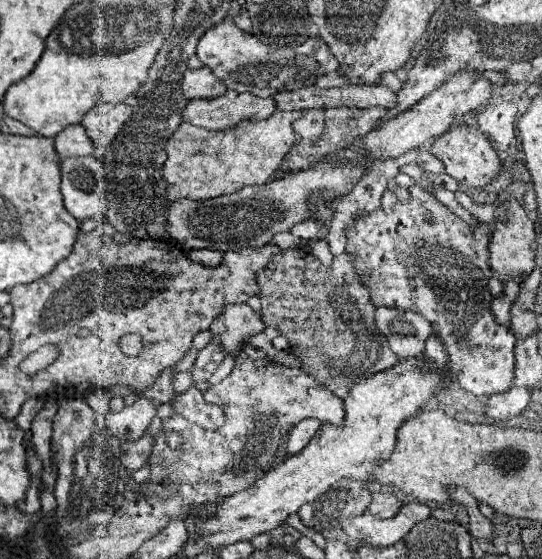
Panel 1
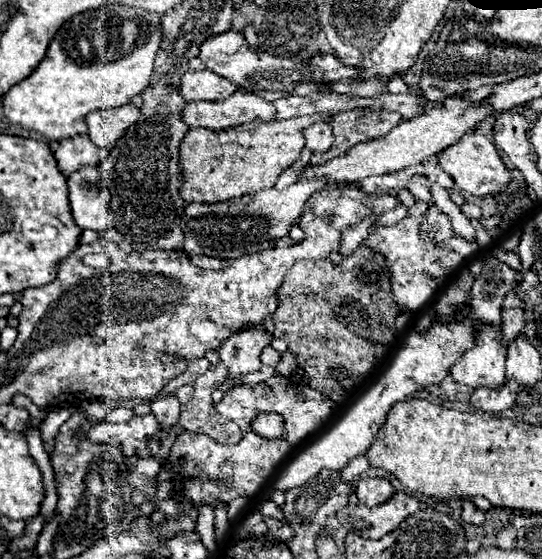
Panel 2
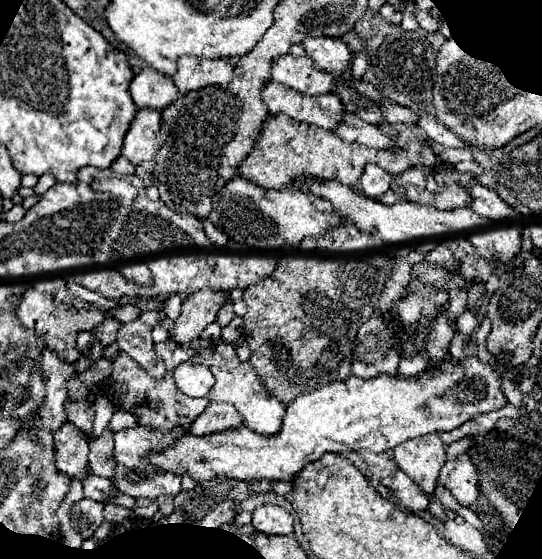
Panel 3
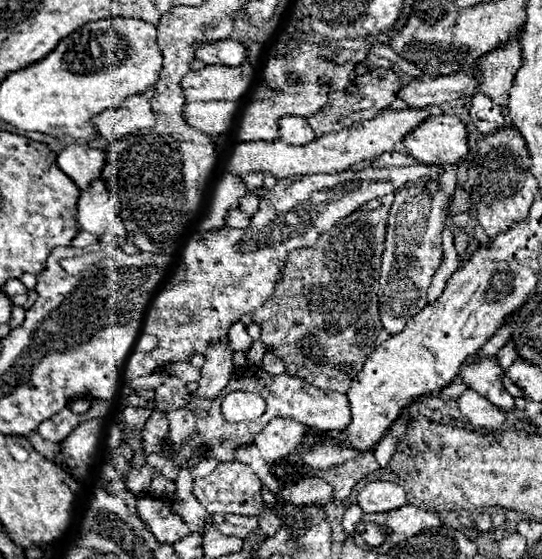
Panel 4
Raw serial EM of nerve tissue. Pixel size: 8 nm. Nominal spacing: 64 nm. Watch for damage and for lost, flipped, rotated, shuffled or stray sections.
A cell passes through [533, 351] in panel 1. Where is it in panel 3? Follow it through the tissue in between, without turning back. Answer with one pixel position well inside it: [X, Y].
[460, 476]

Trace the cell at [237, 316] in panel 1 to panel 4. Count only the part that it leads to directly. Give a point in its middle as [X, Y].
[216, 375]

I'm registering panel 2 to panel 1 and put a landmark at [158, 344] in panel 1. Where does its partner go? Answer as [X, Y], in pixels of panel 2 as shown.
[167, 353]

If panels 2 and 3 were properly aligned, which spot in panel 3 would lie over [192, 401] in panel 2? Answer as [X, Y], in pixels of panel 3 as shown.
[139, 326]

